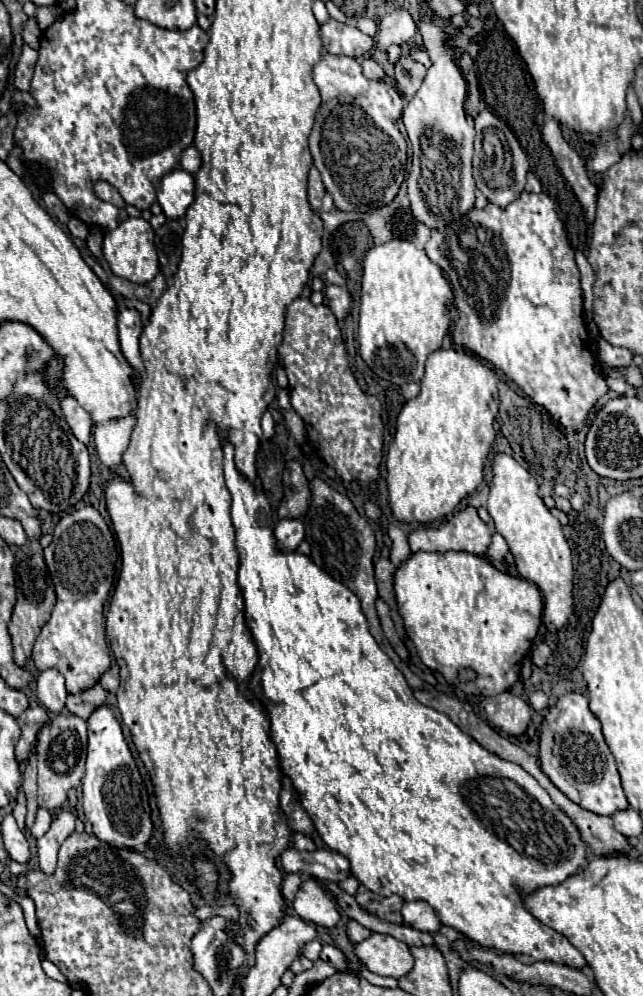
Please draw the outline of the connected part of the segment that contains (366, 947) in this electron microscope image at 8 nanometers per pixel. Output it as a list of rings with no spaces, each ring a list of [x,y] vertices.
[[[372,933],[370,939],[356,945],[356,957],[362,959],[366,969],[376,975],[388,975],[400,979],[410,973],[414,967],[414,957],[410,955],[410,947],[390,935]]]

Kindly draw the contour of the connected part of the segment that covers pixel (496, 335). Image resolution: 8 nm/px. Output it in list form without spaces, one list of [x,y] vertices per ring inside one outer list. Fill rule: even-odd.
[[[524,191],[506,207],[494,203],[488,203],[484,209],[472,207],[458,221],[442,229],[432,229],[426,253],[442,267],[454,291],[454,303],[460,311],[452,333],[454,345],[502,369],[504,375],[508,375],[536,405],[544,407],[566,431],[576,433],[592,413],[596,399],[604,395],[608,387],[588,347],[588,333],[582,321],[584,293],[580,287],[580,271],[564,224],[556,213],[556,201],[546,193],[534,195]]]

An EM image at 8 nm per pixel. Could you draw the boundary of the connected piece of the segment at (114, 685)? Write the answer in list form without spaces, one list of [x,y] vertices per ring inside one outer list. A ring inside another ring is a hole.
[[[111,665],[108,673],[100,679],[100,685],[106,689],[108,693],[115,694],[118,690],[118,665]]]

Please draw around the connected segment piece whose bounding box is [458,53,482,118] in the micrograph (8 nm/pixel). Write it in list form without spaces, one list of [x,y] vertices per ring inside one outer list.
[[[462,53],[458,65],[462,67],[462,73],[464,73],[467,83],[467,99],[464,109],[468,115],[474,118],[480,112],[482,106],[482,96],[479,81],[476,76],[476,69],[474,69],[474,63],[472,63],[470,55],[466,55],[466,53]]]

